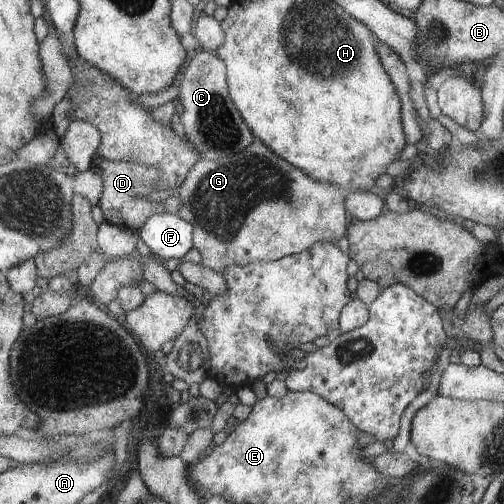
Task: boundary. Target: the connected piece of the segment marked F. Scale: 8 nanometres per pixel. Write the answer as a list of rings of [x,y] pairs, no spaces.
[[[165,212],[152,215],[137,233],[138,237],[149,247],[151,255],[165,262],[169,258],[181,259],[182,256],[189,252],[189,249],[193,247],[192,230],[192,224],[189,224],[188,221],[177,215]]]

